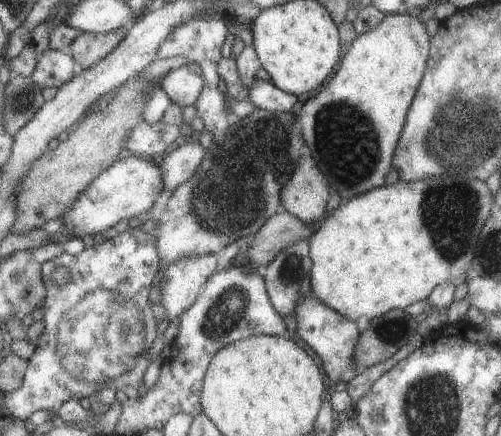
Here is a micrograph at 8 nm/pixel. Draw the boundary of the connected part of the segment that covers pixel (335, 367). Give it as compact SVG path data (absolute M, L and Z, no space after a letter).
M313 294L308 298L299 296L293 316L298 323L298 328L296 328L298 338L302 338L322 358L324 372L333 384L338 382L348 383L358 375L353 354L361 332L356 327L355 321L338 314L326 303L320 302Z

